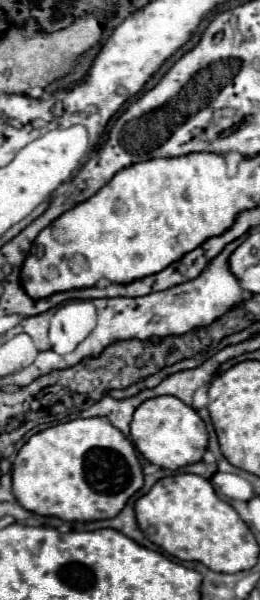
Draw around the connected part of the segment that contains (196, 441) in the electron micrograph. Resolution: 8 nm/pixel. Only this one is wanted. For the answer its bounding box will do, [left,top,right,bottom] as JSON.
[131,396,207,470]

